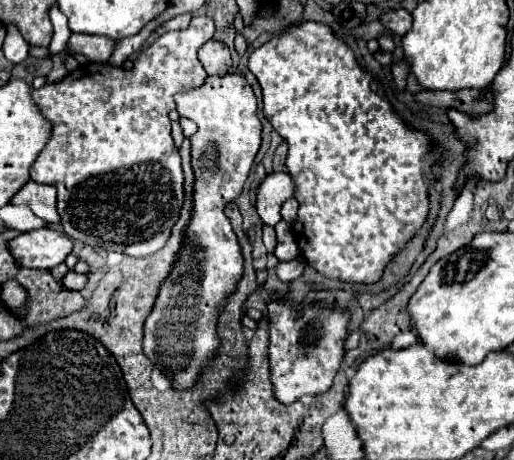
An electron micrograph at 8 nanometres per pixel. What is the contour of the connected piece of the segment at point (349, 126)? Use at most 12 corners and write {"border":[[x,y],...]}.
{"border":[[320,22],[250,54],[302,256],[370,284],[432,140]]}

